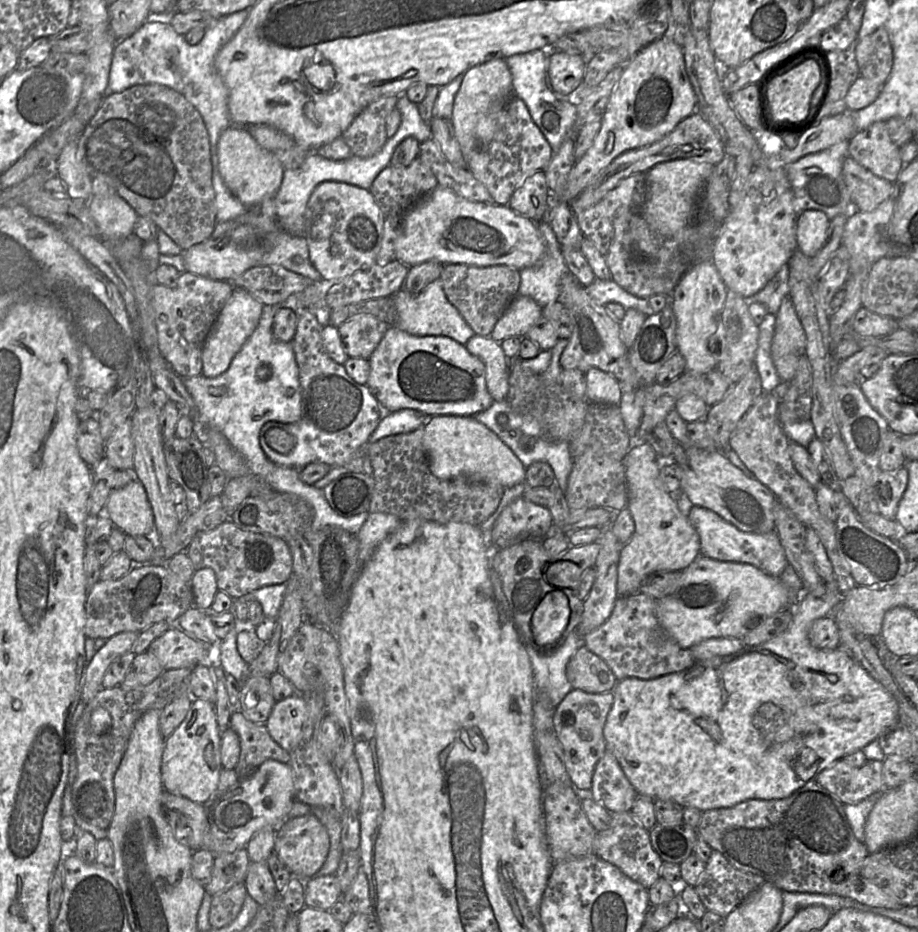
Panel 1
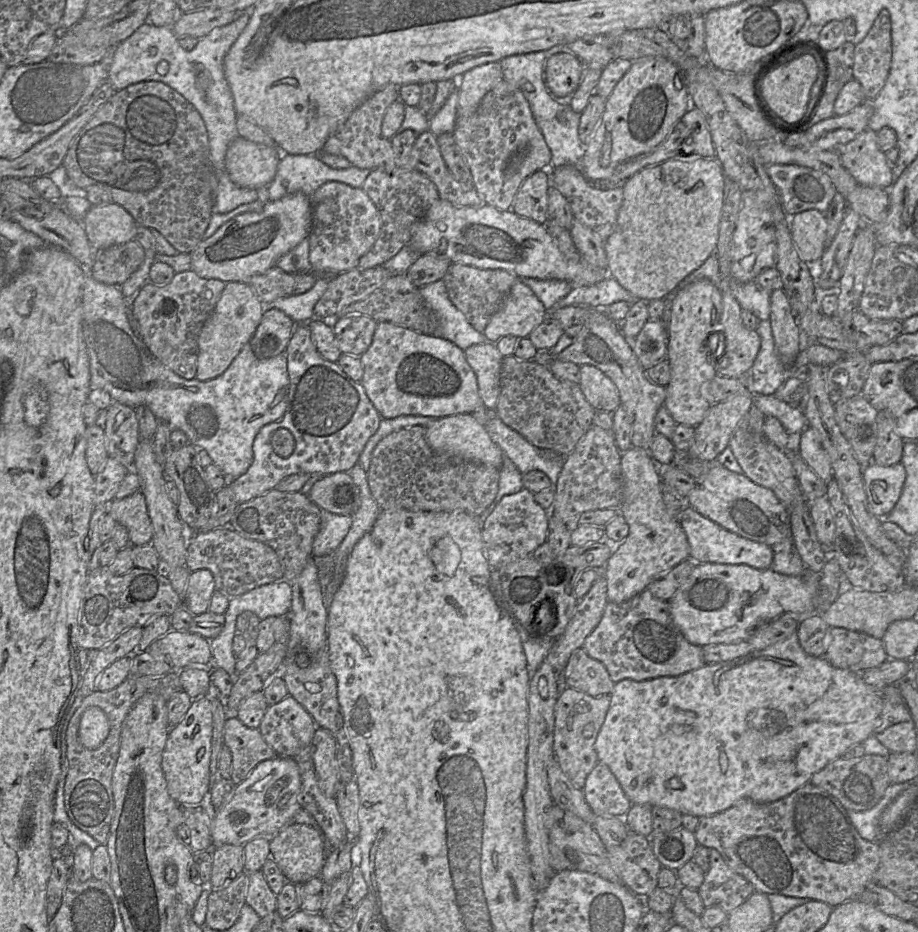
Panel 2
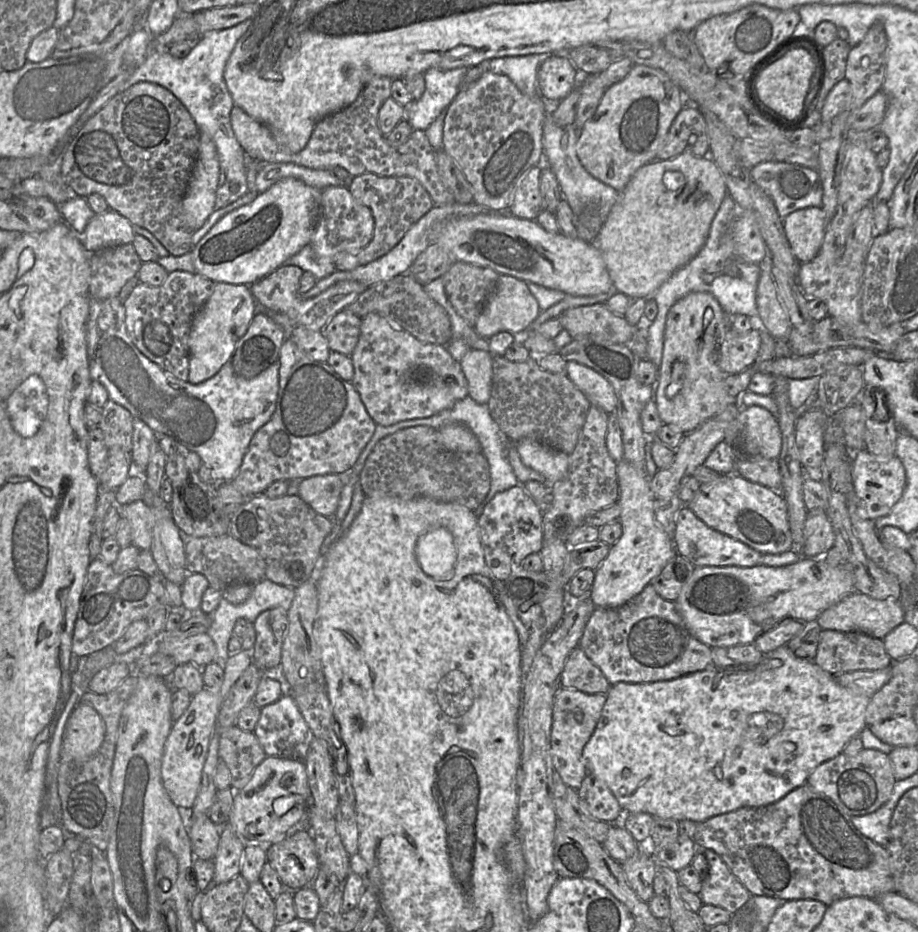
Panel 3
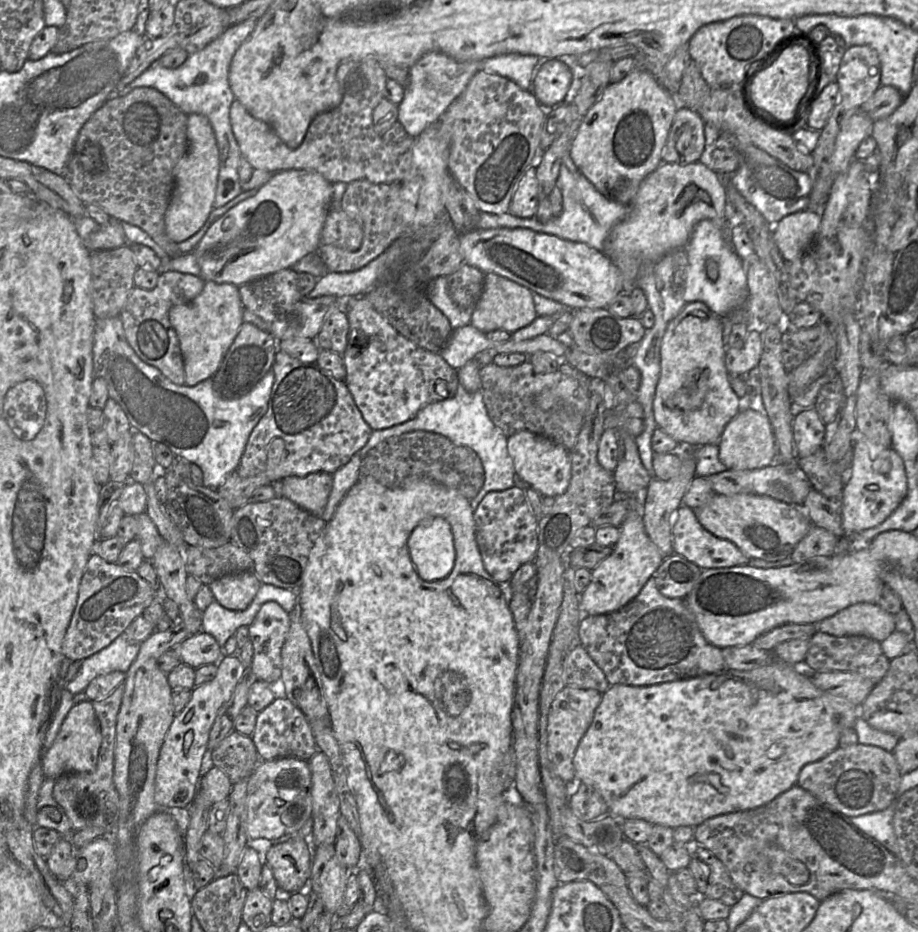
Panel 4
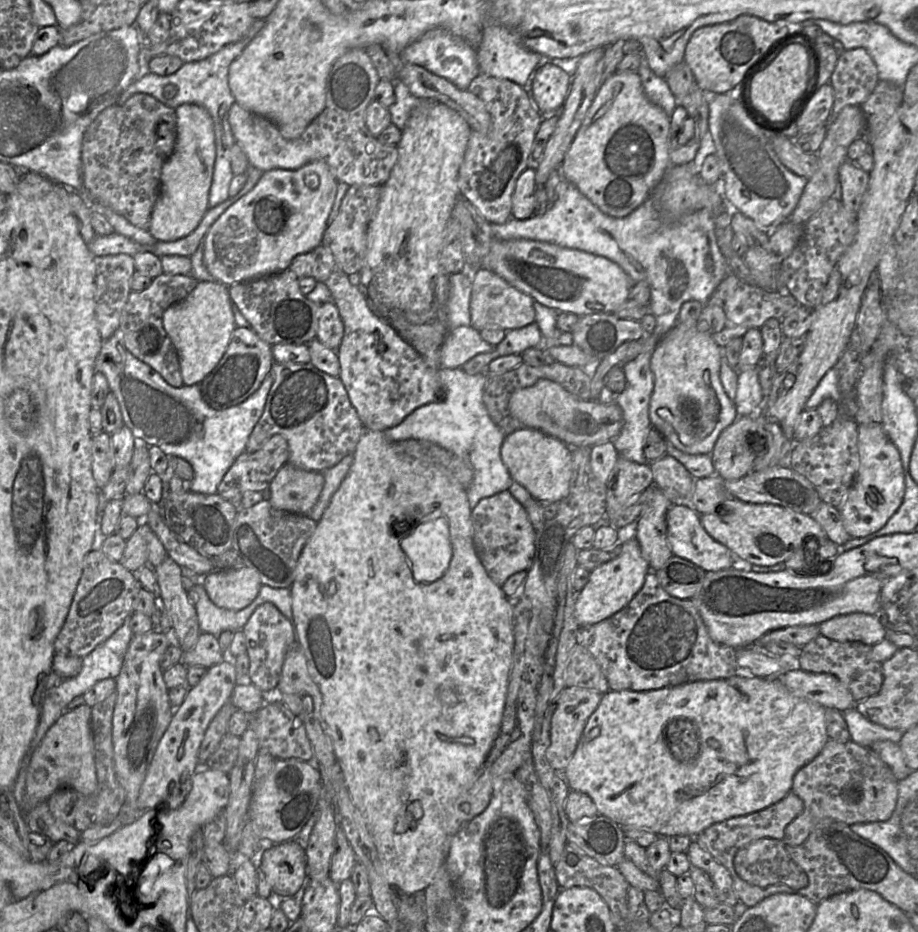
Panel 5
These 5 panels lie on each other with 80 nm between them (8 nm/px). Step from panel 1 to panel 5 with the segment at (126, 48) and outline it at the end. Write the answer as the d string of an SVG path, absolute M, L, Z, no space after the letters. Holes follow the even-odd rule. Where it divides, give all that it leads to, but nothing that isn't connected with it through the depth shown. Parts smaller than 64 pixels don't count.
M254 19L246 35L239 41L226 45L208 58L184 63L179 70L169 76L158 76L150 72L143 72L141 76L131 84L116 101L116 105L123 105L130 97L137 93L144 93L154 97L167 107L176 109L182 104L195 104L206 109L212 117L215 136L216 158L212 183L209 191L209 207L226 201L229 196L229 186L234 177L230 161L230 149L236 143L229 124L230 108L235 102L235 98L229 88L228 71L231 63L242 53L243 49L261 31L265 21ZM166 86L173 86L175 94L172 98L164 96Z

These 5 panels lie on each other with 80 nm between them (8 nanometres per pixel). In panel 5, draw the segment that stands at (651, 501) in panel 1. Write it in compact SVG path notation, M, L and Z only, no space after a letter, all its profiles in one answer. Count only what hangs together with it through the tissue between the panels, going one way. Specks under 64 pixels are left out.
M627 533L619 556L592 570L588 582L577 593L575 618L579 627L598 623L626 607L642 588L649 571L649 564L642 556L637 539L632 533Z

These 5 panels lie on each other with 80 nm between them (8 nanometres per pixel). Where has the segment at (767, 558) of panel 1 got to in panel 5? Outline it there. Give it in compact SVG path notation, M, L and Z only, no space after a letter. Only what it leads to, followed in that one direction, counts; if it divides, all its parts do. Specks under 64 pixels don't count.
M674 504L666 514L667 540L674 556L685 558L706 572L735 566L737 559L729 548L713 539L700 521L700 514L691 504Z

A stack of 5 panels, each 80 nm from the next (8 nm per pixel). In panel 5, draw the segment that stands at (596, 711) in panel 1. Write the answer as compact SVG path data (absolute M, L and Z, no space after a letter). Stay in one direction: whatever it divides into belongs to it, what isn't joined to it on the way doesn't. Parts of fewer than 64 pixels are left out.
M565 687L557 697L556 707L551 717L547 758L550 765L559 773L563 773L570 762L585 725L591 714L598 707L601 693L582 687Z

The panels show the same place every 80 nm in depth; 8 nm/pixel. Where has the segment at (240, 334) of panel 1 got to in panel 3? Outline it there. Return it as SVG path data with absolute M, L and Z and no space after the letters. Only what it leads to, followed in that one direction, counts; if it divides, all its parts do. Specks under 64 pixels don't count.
M216 283L213 293L195 315L189 334L190 363L188 382L200 384L216 375L230 361L236 343L246 333L258 312L250 285Z

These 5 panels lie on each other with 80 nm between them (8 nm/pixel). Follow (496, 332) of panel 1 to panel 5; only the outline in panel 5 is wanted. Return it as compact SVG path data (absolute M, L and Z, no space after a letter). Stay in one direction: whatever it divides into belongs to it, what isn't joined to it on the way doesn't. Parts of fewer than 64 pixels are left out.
M486 268L472 272L470 312L471 326L478 331L484 328L518 329L535 321L534 299Z

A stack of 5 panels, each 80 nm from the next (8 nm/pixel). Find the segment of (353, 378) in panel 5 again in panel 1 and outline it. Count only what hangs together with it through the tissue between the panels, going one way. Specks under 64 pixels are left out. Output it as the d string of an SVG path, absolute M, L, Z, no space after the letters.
M390 325L368 361L370 373L366 385L385 412L413 409L429 416L474 416L495 402L487 390L483 361L472 355L465 345L446 336L415 336Z

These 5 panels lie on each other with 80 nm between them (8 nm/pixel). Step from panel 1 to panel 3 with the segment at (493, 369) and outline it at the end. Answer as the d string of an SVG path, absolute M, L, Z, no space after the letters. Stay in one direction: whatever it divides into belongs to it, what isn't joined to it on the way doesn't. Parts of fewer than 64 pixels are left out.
M471 349L460 361L468 384L468 394L480 404L487 404L492 389L494 355L490 351Z

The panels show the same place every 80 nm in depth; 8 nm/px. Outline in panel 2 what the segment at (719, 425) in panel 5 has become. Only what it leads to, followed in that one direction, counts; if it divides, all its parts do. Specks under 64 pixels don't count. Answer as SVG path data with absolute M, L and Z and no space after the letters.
M700 280L691 283L677 291L671 299L670 314L667 326L668 342L667 357L670 365L671 379L667 384L666 398L663 407L671 414L677 424L696 427L705 417L712 406L701 394L701 385L718 374L716 359L718 358L718 343L710 343L710 334L715 332L714 327L718 324L722 313L722 292L708 280Z

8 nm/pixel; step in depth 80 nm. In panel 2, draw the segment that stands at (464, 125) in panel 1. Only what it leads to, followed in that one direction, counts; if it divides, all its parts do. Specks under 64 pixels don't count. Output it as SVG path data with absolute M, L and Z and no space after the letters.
M499 62L486 63L465 72L461 78L457 116L471 115L486 93L502 80Z

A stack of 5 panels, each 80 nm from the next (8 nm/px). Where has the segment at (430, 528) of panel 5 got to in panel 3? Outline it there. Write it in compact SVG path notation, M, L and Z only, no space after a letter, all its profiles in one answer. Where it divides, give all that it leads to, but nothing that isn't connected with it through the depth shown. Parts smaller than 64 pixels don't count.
M436 529L419 538L416 557L422 570L435 579L447 579L456 564L456 548L451 534Z

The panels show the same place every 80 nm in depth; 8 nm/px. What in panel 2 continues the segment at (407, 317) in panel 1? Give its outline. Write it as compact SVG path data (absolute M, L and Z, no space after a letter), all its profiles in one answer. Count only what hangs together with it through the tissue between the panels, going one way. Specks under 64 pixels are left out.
M443 280L424 285L419 292L437 317L434 336L449 340L463 351L472 345L488 342L450 301Z

